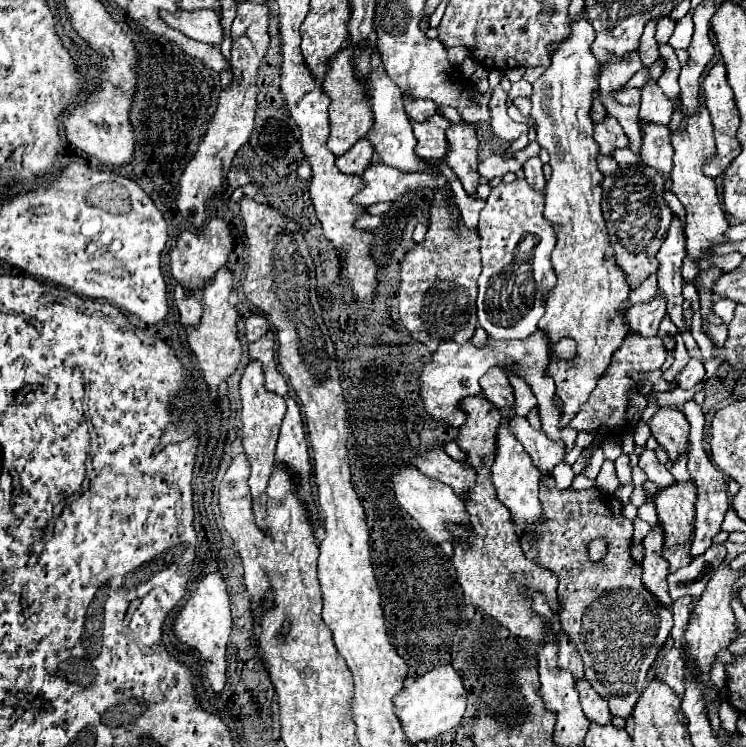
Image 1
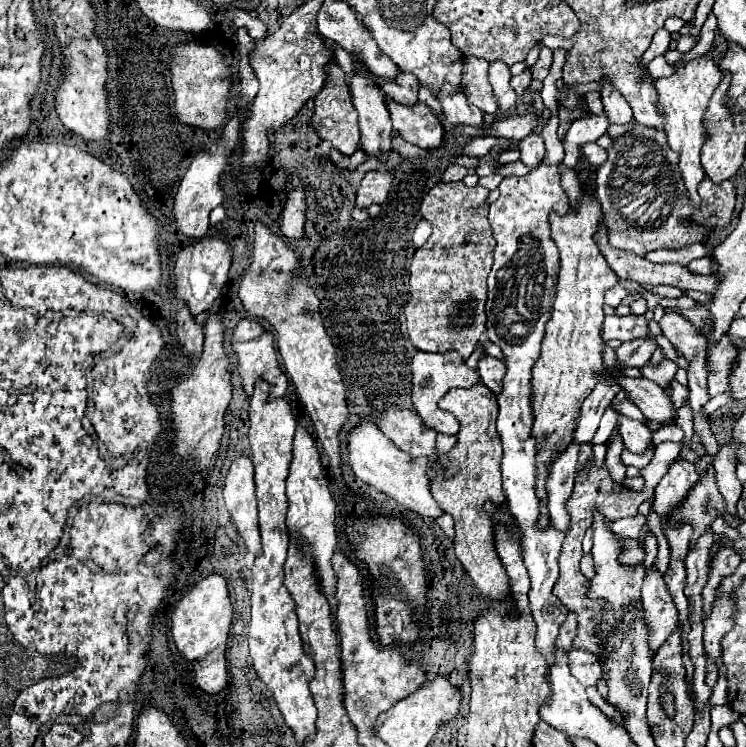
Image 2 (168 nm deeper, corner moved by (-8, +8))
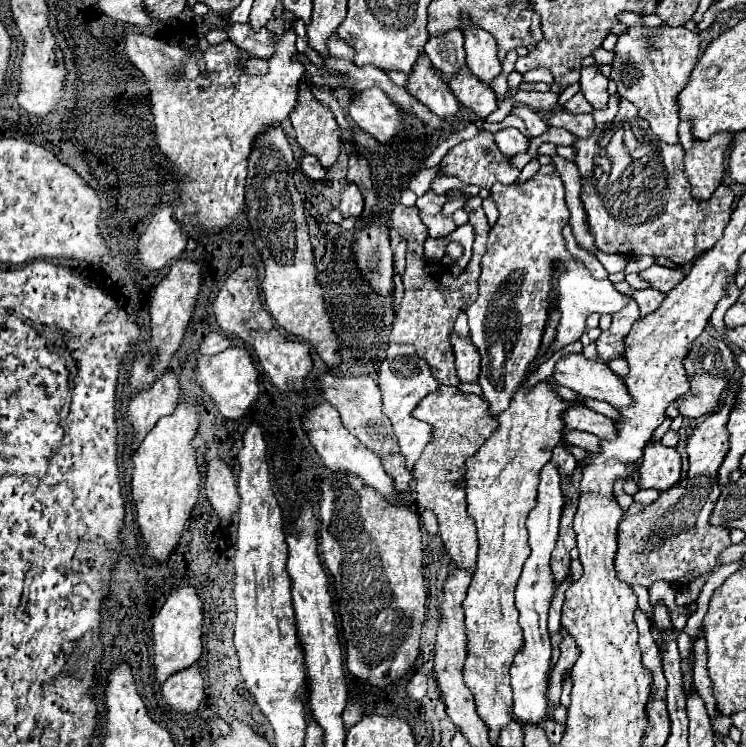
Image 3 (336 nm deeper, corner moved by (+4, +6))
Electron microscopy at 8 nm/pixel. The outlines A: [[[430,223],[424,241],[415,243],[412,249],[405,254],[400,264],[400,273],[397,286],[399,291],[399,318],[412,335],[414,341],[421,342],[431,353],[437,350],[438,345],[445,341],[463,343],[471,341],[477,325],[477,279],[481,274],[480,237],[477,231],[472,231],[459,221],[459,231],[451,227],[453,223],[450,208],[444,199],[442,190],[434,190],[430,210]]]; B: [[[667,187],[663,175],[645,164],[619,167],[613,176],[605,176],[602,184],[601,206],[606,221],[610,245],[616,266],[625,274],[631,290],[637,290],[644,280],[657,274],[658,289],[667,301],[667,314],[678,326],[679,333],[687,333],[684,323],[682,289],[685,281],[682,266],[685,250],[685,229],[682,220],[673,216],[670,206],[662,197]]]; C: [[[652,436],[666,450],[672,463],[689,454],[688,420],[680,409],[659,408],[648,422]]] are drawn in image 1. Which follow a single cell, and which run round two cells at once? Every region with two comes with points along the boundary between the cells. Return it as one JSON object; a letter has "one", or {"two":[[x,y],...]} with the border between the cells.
{"A":"one","B":{"two":[[673,216],[656,255],[658,262],[657,273]]},"C":"one"}

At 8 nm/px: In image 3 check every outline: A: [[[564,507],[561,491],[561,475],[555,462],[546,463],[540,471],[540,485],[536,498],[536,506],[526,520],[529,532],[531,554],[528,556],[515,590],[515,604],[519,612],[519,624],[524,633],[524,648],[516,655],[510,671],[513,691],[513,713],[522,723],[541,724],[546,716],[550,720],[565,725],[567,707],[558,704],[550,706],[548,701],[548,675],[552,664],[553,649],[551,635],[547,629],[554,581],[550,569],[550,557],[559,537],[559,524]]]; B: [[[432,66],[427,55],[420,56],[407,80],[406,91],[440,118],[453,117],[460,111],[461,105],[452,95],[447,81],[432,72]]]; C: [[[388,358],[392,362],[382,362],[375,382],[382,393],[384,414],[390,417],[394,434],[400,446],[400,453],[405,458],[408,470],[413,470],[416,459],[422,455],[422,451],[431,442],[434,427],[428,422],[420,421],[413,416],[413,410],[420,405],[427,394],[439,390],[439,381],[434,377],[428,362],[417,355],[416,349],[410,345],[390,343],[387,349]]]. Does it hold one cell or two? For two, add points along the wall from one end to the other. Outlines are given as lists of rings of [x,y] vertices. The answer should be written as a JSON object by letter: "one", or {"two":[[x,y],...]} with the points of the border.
{"A":"one","B":"one","C":"one"}

